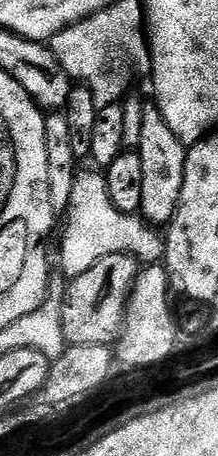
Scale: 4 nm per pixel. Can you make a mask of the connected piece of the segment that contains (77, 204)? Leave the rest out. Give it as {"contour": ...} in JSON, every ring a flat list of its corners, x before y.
{"contour":[[80,171,72,188,71,204,66,211,65,235,61,238,61,270,66,279,73,279,105,256,131,254,141,264,157,264,165,257,165,240,160,229,140,217,124,214,112,204,104,175]]}

